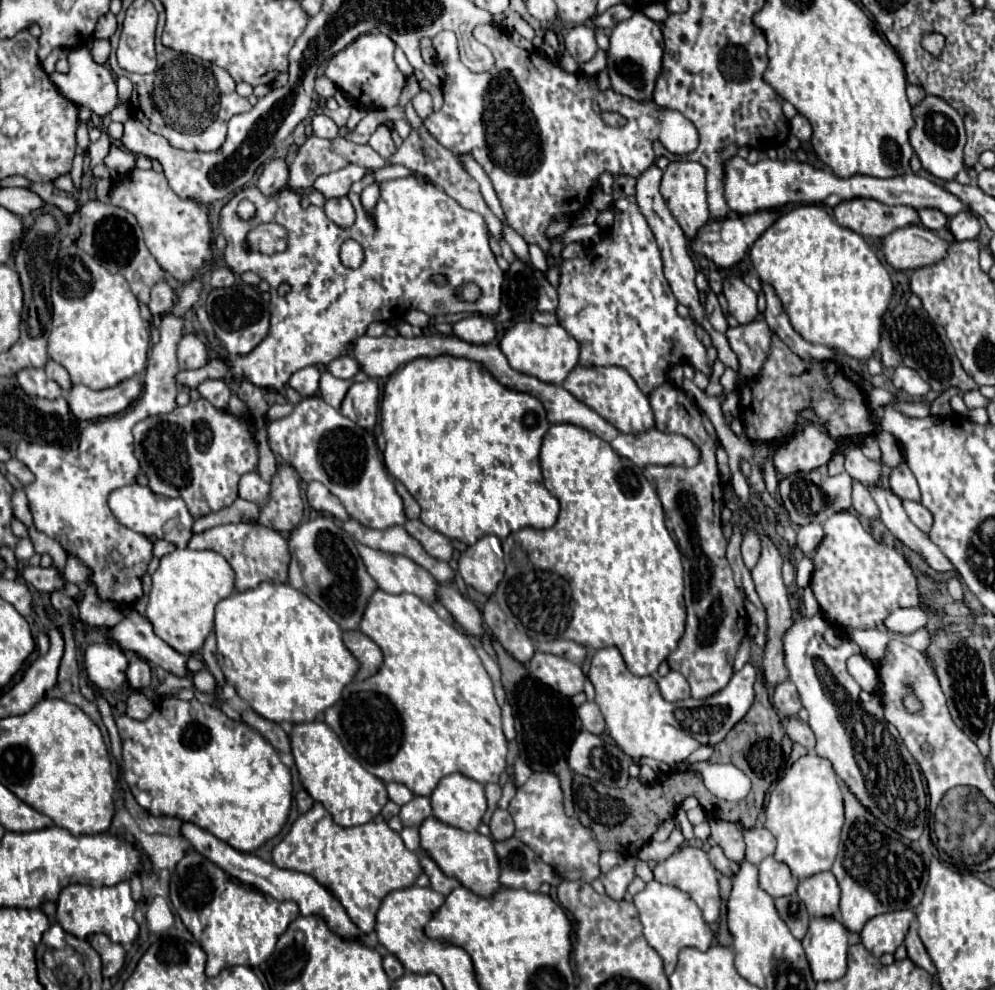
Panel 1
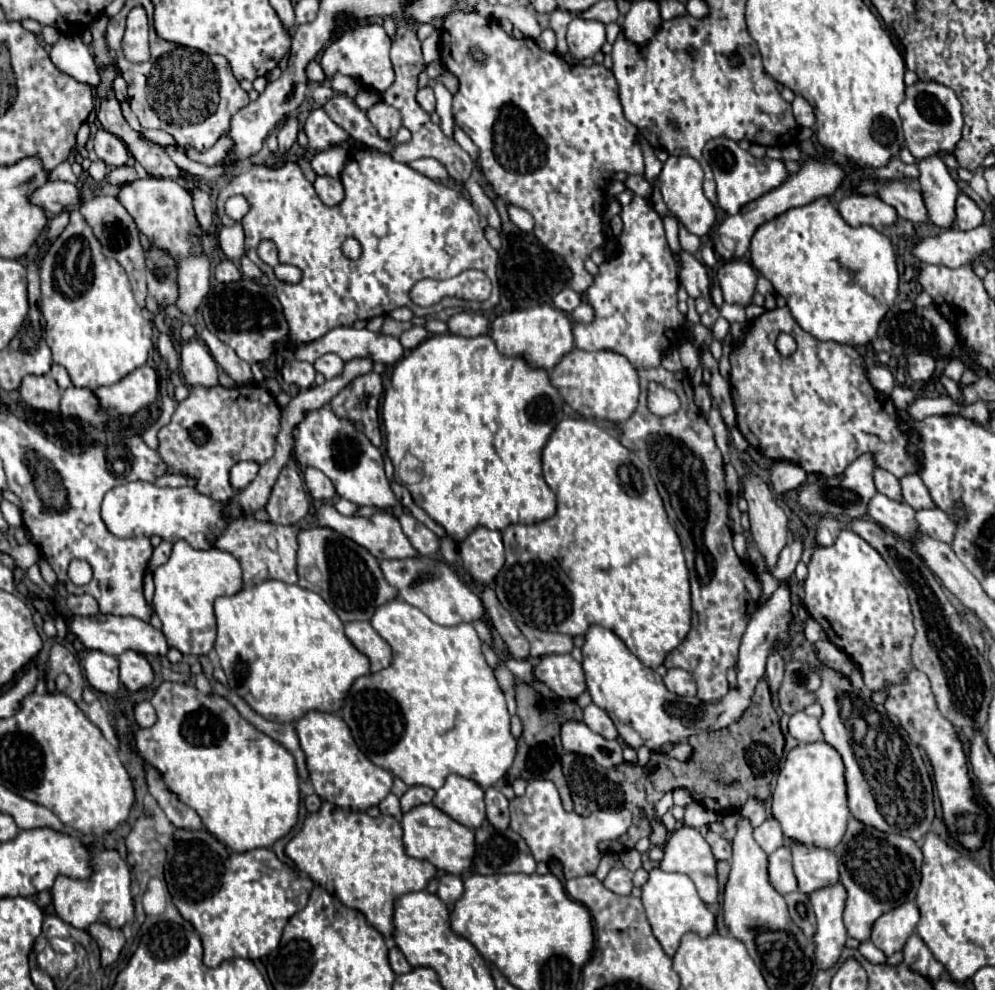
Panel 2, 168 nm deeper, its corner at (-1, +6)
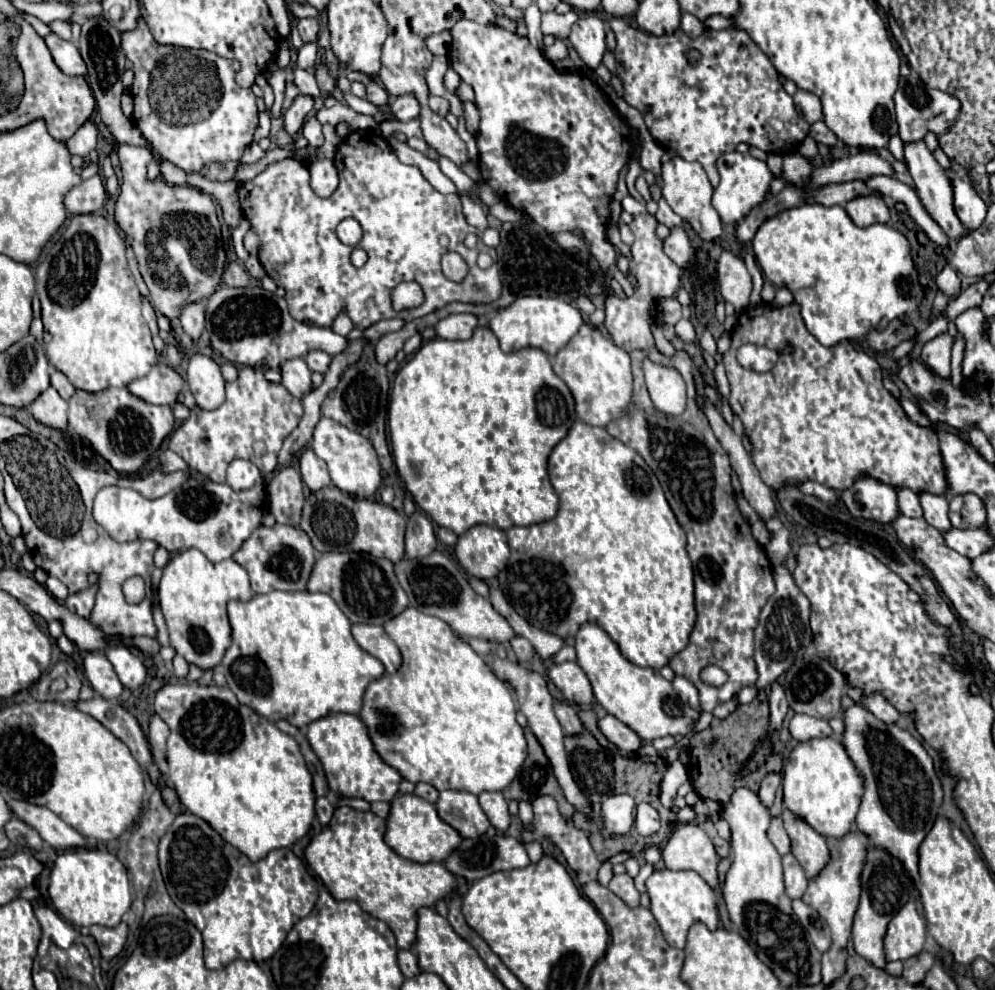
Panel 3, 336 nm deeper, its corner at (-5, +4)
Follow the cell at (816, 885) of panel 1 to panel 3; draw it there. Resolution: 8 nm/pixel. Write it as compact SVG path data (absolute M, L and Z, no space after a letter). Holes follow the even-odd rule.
M787 809L783 811L783 821L791 839L791 853L801 863L807 879L815 879L831 861L831 851L825 837L805 825L805 821L793 817Z

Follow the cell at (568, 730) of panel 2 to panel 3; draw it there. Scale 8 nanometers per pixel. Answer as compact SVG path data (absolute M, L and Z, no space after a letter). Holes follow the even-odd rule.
M555 701L555 715L557 715L557 719L567 735L579 735L585 731L579 717L577 717L577 711L573 707L569 707L561 701Z

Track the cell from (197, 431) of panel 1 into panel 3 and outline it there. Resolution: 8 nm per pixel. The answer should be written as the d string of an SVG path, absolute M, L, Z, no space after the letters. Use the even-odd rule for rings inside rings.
M249 367L239 371L237 381L227 383L225 393L227 393L227 397L225 397L223 405L213 411L205 411L195 405L191 409L191 415L169 435L167 447L171 451L175 451L189 467L193 467L201 475L207 475L215 483L225 483L225 469L235 457L253 461L261 469L263 475L271 473L277 465L277 453L279 453L285 437L297 427L297 423L303 415L301 401L297 397L293 397L281 383L271 383L271 381L263 379L261 371L249 369Z

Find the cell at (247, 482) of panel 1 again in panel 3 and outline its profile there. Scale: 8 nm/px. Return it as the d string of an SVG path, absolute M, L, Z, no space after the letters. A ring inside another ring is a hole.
M247 459L231 461L231 465L227 469L227 485L233 491L251 489L257 481L261 481L261 471L257 469L257 465L253 465Z

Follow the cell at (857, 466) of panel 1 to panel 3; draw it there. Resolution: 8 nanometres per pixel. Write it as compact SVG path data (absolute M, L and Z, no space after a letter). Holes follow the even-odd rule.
M897 487L899 511L907 517L921 517L921 505L917 505L917 495L907 487Z

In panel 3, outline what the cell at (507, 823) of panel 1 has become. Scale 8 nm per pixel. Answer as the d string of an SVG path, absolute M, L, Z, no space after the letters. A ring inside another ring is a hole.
M483 791L479 793L479 801L481 801L481 807L485 809L485 815L489 817L491 825L495 829L501 829L501 831L507 831L509 827L509 809L507 809L507 799L503 797L501 791Z

